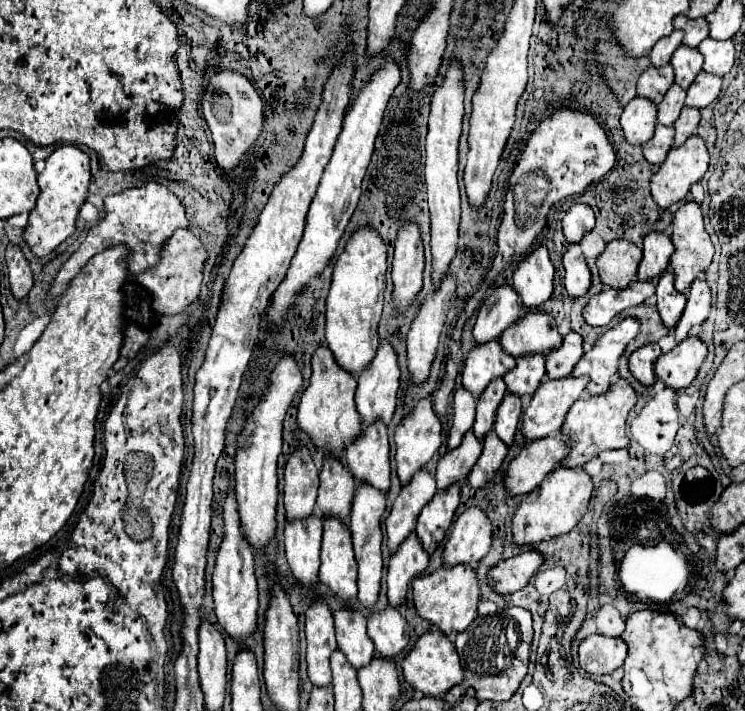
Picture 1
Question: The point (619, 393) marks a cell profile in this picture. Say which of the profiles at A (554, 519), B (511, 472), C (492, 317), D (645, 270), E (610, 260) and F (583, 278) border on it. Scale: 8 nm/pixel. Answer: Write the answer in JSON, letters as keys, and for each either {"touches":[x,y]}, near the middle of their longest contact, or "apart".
{"A":{"touches":[570,467]},"B":{"touches":[567,445]},"C":"apart","D":"apart","E":"apart","F":"apart"}

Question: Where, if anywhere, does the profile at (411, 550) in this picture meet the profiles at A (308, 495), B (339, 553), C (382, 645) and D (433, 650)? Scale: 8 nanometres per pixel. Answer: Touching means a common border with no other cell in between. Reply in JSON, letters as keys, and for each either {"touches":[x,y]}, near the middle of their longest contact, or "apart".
{"A":"apart","B":"apart","C":{"touches":[395,606]},"D":"apart"}

